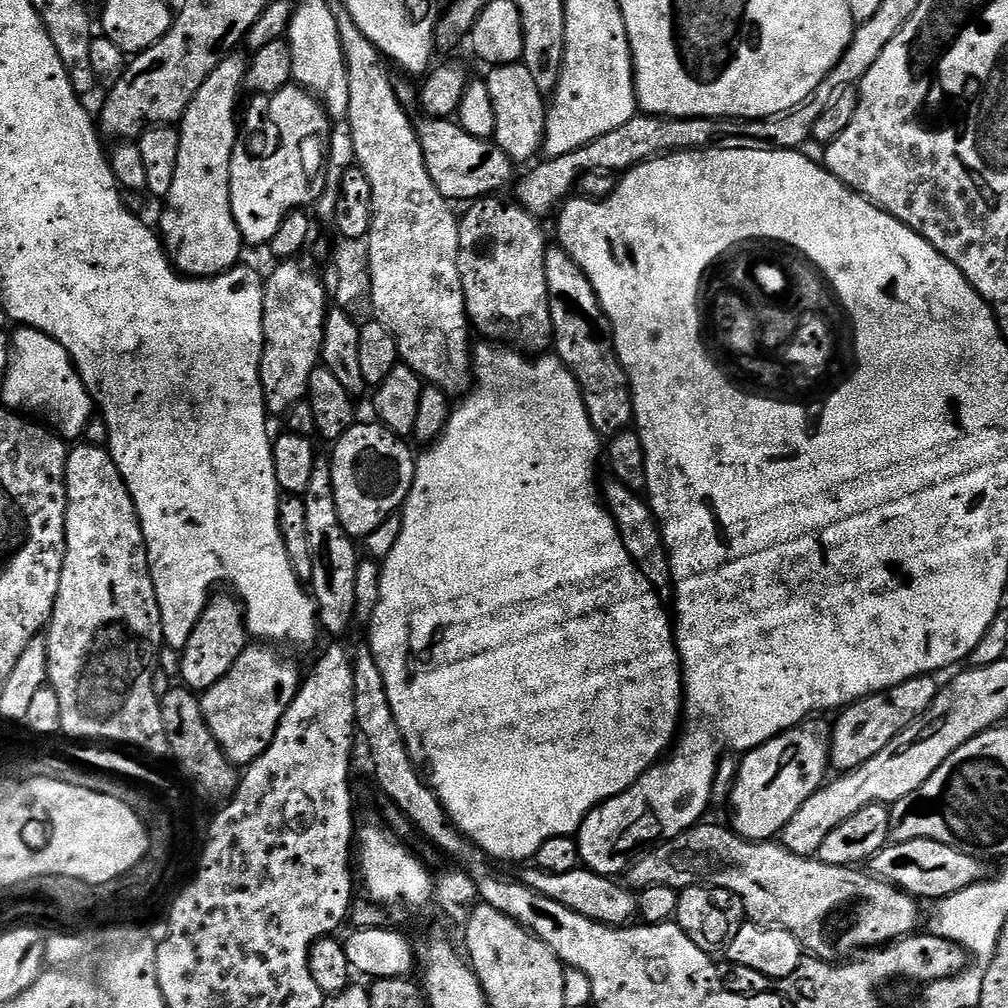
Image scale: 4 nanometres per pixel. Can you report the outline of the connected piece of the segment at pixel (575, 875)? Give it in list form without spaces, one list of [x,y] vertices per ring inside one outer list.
[[[535,866],[528,867],[524,876],[522,875],[522,882],[526,886],[530,886],[530,890],[538,890],[538,894],[546,894],[546,898],[554,898],[554,902],[562,902],[562,906],[566,906],[594,922],[624,926],[631,921],[628,920],[631,916],[637,915],[637,897],[619,879],[590,872],[583,866],[570,870],[566,874],[550,874]]]

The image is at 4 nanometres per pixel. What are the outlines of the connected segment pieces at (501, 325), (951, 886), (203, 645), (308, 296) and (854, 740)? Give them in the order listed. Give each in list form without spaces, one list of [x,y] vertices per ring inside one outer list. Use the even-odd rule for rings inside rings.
[[[481,198],[467,205],[468,213],[459,217],[460,222],[460,253],[458,254],[458,274],[462,278],[464,291],[464,311],[468,314],[468,323],[473,329],[481,332],[483,339],[488,342],[503,342],[508,346],[515,346],[528,354],[544,354],[553,347],[552,319],[550,318],[550,302],[548,301],[548,287],[546,286],[546,254],[550,241],[544,237],[544,228],[537,217],[530,215],[521,204],[500,198]]]
[[[926,838],[889,843],[870,861],[871,875],[900,888],[913,898],[933,902],[942,901],[948,896],[958,894],[958,890],[966,890],[989,879],[988,868],[989,865],[978,856],[971,856],[962,850]]]
[[[213,595],[209,599],[186,646],[179,653],[183,687],[190,688],[197,694],[209,692],[218,681],[226,678],[226,674],[230,674],[230,666],[238,662],[238,658],[250,644],[248,625],[244,623],[243,604],[235,595],[219,595]]]
[[[299,259],[281,260],[264,282],[264,352],[260,355],[260,381],[269,413],[286,414],[308,394],[310,374],[321,363],[324,319],[330,308],[330,292],[312,268]]]
[[[932,674],[910,678],[898,686],[887,688],[885,692],[873,692],[871,696],[849,704],[832,724],[831,767],[840,774],[852,772],[858,766],[870,762],[878,750],[886,750],[886,745],[894,742],[902,730],[906,730],[919,716],[924,716],[926,710],[930,710],[936,701],[936,680],[937,677]]]

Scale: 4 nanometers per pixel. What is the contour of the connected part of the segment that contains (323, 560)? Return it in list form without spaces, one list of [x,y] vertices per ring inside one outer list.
[[[318,458],[314,462],[314,474],[310,486],[305,490],[306,534],[310,538],[312,555],[312,579],[310,595],[316,601],[316,615],[321,629],[324,628],[332,638],[340,638],[343,632],[352,628],[352,620],[357,619],[354,602],[354,578],[358,578],[358,555],[353,537],[346,534],[338,518],[338,506],[334,502],[334,482],[332,465],[327,459]]]

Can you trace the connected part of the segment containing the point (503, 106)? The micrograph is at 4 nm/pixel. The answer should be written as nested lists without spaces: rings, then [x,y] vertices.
[[[524,63],[501,64],[493,67],[486,79],[490,98],[494,102],[494,126],[496,134],[494,142],[505,152],[513,162],[528,160],[535,152],[539,153],[544,146],[544,131],[546,130],[545,93],[538,90],[530,70]]]

